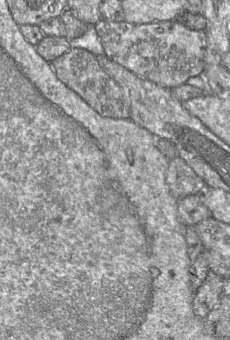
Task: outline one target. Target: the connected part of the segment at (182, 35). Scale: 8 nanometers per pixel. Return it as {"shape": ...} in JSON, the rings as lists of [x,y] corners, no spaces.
{"shape":[[[102,18],[94,27],[104,55],[143,79],[172,89],[184,84],[190,77],[203,75],[207,46],[205,30],[189,29],[176,19],[132,24]]]}

